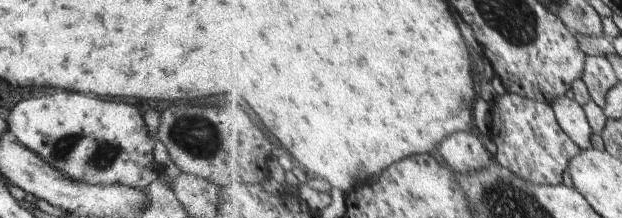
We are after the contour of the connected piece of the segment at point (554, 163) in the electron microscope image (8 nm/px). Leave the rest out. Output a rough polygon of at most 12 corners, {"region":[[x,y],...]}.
{"region":[[495,96],[493,159],[532,183],[562,185],[583,149],[552,104]]}

